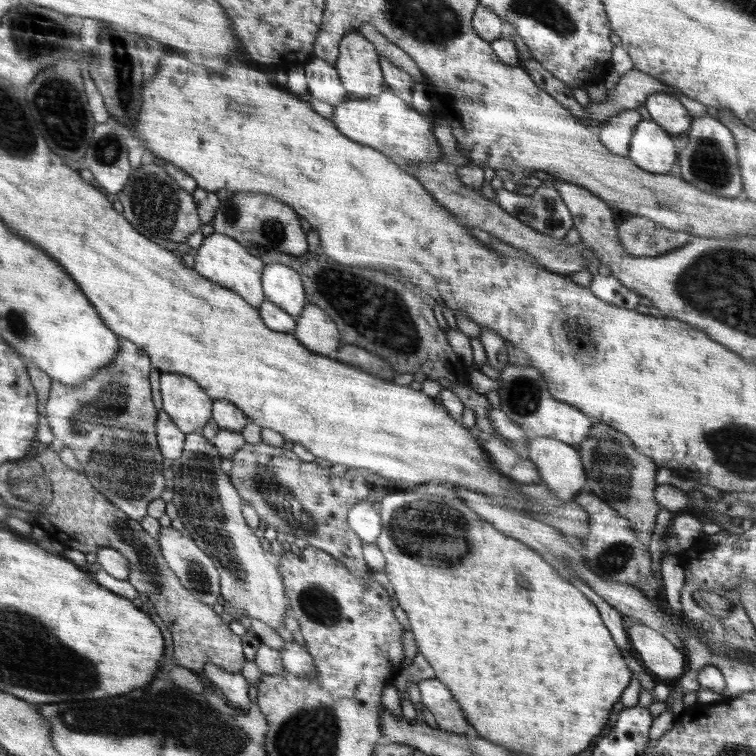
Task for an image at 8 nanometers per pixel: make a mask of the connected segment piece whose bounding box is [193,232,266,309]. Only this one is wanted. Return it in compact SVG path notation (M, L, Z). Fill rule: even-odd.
M214 232L204 238L202 245L197 250L193 269L198 274L216 284L232 289L254 308L260 308L260 305L266 301L261 283L265 264L256 256L248 253L245 246L231 237Z

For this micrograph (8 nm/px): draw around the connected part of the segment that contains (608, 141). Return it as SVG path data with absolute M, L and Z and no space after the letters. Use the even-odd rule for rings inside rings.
M636 109L620 111L616 116L607 118L602 126L599 126L600 142L610 152L626 157L632 133L641 120L642 117Z

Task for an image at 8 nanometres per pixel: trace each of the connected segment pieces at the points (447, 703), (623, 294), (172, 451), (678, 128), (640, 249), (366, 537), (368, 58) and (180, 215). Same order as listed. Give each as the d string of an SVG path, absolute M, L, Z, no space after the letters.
M436 677L421 680L417 685L421 692L422 704L433 714L439 730L465 735L471 726L448 688Z
M592 273L594 276L589 289L604 302L620 308L643 309L639 294L626 288L617 278L612 275Z
M162 409L157 410L155 429L162 457L173 461L180 458L184 451L185 435Z
M663 92L648 96L644 105L651 119L670 135L682 134L694 119L676 97Z
M642 216L619 219L618 239L623 249L636 257L657 257L683 247L693 238L684 230L670 230Z
M364 500L356 504L347 517L348 526L364 543L372 544L382 532L382 521L374 503Z
M359 32L341 38L335 69L344 90L356 98L380 96L386 88L379 54L375 46Z
M158 162L133 169L116 199L123 206L122 215L147 240L166 248L166 243L182 243L201 228L197 206L187 193Z

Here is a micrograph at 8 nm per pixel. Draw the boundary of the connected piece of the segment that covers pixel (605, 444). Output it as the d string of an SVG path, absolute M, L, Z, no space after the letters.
M596 422L592 425L586 441L580 442L578 454L586 476L586 483L581 488L582 493L594 493L608 507L616 510L632 524L636 538L646 546L654 532L656 517L661 507L654 501L654 491L658 467L654 460L640 454L628 437L610 426Z

